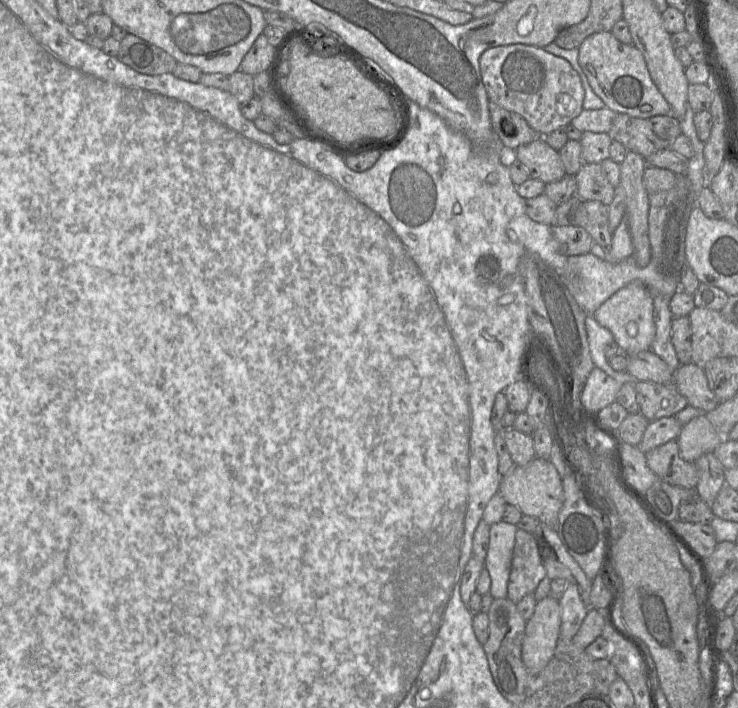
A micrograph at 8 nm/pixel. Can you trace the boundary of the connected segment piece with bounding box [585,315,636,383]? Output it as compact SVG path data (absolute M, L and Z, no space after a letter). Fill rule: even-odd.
M592 315L586 316L585 326L590 354L595 367L603 370L618 382L625 383L628 381L636 381L632 379L631 375L627 371L614 370L609 364L609 359L605 357L605 346L611 342L615 342L611 332L602 327Z

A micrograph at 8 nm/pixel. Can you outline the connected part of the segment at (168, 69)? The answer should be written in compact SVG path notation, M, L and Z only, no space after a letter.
M128 33L121 41L119 61L145 75L172 73L178 63L169 53L144 39Z

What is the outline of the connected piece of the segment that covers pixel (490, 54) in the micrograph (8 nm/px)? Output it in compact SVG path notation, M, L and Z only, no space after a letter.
M525 44L492 47L481 54L479 64L490 102L522 116L539 136L566 127L583 110L584 88L578 73L567 60L541 47Z

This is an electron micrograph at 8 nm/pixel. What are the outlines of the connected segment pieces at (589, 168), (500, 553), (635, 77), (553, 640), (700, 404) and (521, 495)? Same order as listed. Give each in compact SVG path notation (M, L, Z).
M583 163L575 175L576 195L582 201L600 201L609 206L614 197L614 187L610 184L599 163Z
M503 520L490 525L489 547L484 568L490 574L490 594L506 598L517 526Z
M607 31L588 36L578 50L579 64L606 107L616 113L643 119L671 114L669 103L654 84L643 54L634 44L622 43Z
M552 596L537 601L533 615L526 621L522 642L522 661L530 674L542 671L554 655L560 636L560 603Z
M695 363L681 365L674 373L673 383L688 405L703 413L715 409L719 400L711 391L702 368Z
M535 457L524 466L514 466L502 477L498 492L508 504L520 509L523 515L535 517L541 524L555 528L563 504L563 478L548 458Z

